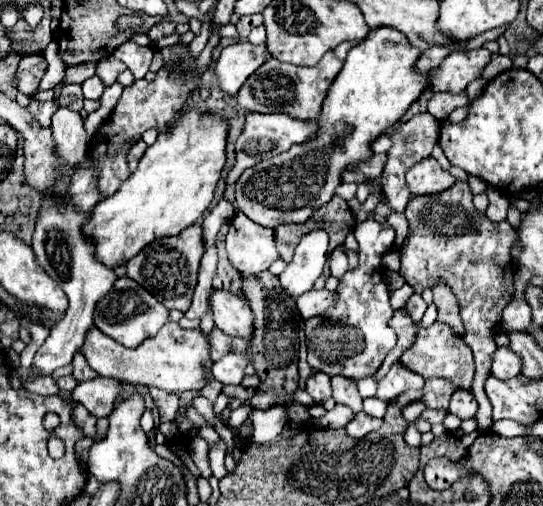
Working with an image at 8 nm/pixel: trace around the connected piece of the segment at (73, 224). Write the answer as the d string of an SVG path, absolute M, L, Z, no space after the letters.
M71 206L61 210L49 208L49 210L41 210L41 216L37 218L35 224L33 252L41 268L45 268L45 272L63 288L63 292L69 298L69 308L65 316L51 328L49 338L35 354L33 366L41 374L53 374L57 368L71 364L73 354L83 346L87 330L93 326L93 312L97 302L111 292L117 280L111 268L95 260L93 256L95 248L91 246L91 240L87 240L81 232L81 226L87 222L87 216L89 214L81 214Z

